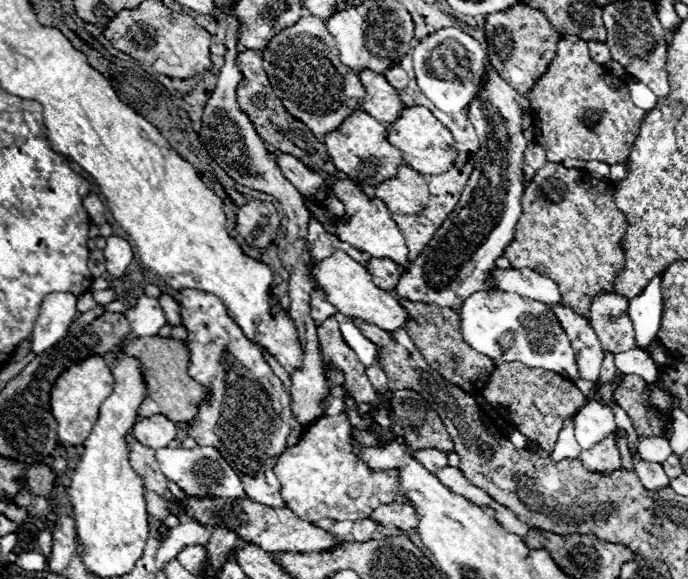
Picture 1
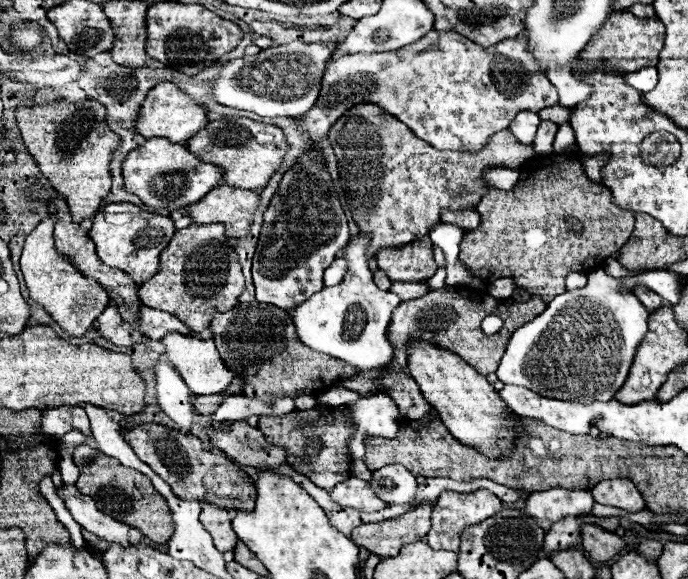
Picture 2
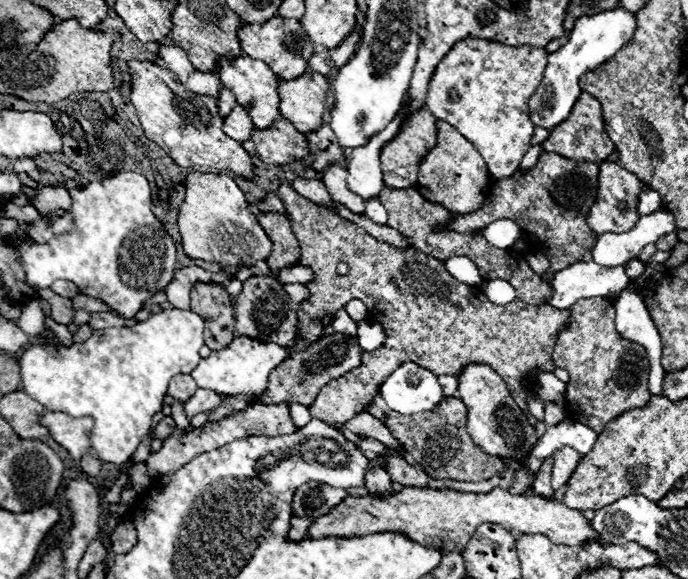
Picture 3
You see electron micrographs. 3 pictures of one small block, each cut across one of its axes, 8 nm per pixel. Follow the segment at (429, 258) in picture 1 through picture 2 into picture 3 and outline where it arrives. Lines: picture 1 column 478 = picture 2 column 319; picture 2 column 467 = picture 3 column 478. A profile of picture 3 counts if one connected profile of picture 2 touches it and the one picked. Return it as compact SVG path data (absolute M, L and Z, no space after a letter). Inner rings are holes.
M464 38L438 62L428 84L426 108L446 120L470 140L488 164L488 172L502 180L512 176L530 148L534 122L528 114L528 100L540 84L548 52L534 46L506 46L482 38Z

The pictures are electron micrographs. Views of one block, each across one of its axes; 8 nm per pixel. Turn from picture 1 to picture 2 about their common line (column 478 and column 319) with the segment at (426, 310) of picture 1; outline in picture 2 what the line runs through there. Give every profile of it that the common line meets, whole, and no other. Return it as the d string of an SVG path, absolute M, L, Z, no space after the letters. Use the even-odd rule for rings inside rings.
M236 304L232 310L216 314L210 322L210 330L224 366L234 370L238 378L250 384L260 400L276 400L284 396L318 398L320 394L328 392L336 380L354 376L358 372L342 360L334 360L306 348L298 340L288 312L270 304Z

